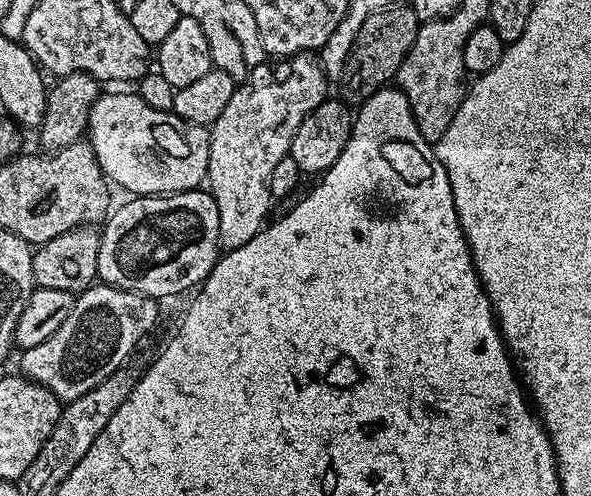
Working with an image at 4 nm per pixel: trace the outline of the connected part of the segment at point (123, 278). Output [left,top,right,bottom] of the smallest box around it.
[98,189,220,301]

